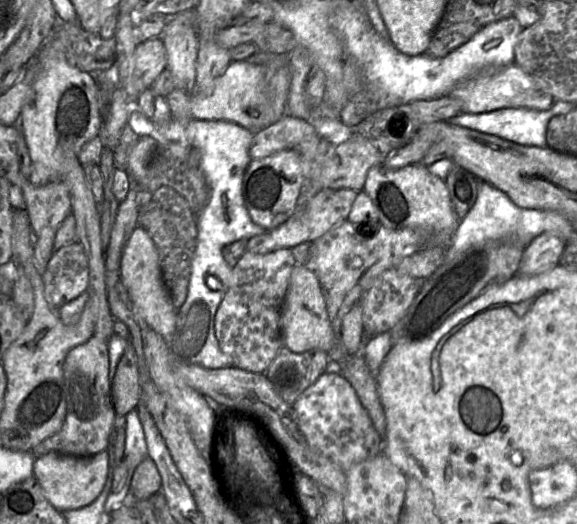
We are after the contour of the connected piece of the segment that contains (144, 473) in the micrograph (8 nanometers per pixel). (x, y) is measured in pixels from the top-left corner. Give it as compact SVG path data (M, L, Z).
M146 457L135 469L129 499L149 499L161 491L161 475L153 459Z

